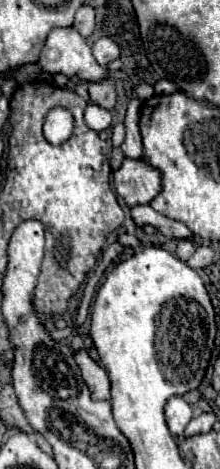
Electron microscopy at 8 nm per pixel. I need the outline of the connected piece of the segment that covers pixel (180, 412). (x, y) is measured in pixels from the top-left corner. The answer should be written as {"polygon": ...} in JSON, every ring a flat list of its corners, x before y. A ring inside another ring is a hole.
{"polygon":[[169,397,167,403,165,403,165,421,167,421,167,427,169,431,179,437,183,435,187,423,191,421,193,417,193,411,191,411,191,405,183,401,183,397]]}

